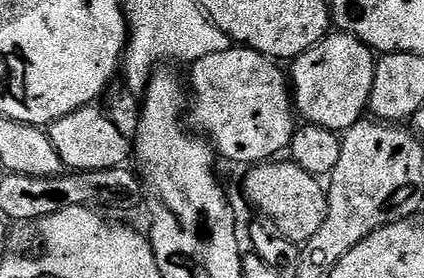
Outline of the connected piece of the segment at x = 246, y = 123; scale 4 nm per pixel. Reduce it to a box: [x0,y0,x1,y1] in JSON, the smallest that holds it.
[187,45,295,165]

